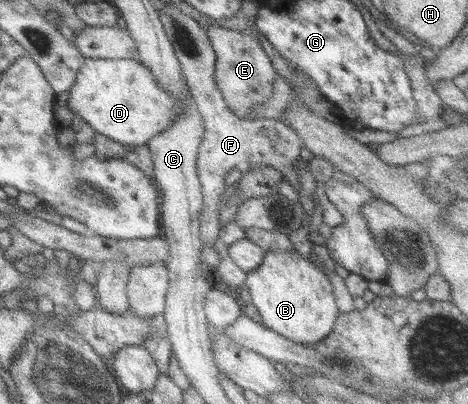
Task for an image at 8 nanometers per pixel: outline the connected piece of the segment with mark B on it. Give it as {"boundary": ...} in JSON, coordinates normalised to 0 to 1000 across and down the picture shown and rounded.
{"boundary":[[[564,624],[556,656],[526,676],[521,713],[530,720],[526,740],[547,762],[558,804],[632,851],[675,851],[709,817],[722,777],[709,728],[705,698],[688,663],[677,663],[658,644],[650,644],[632,624]]]}

